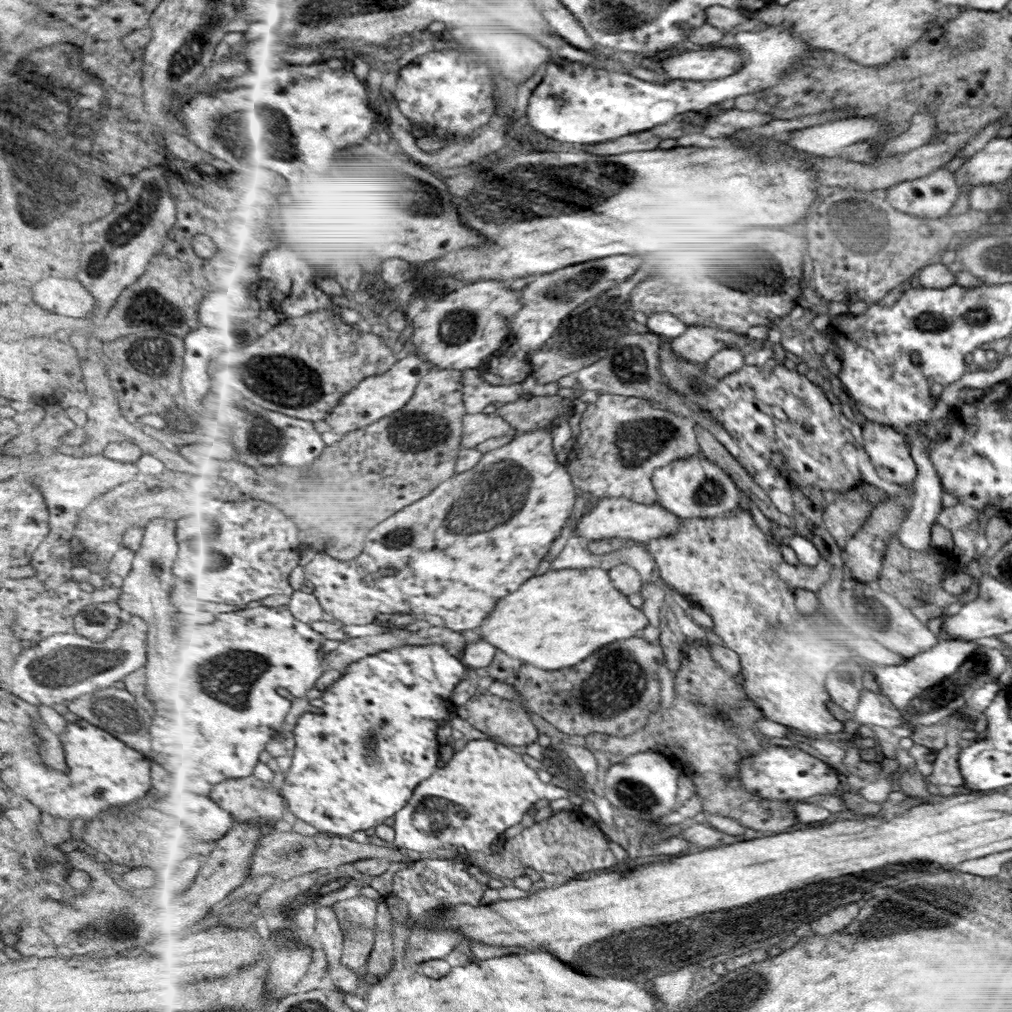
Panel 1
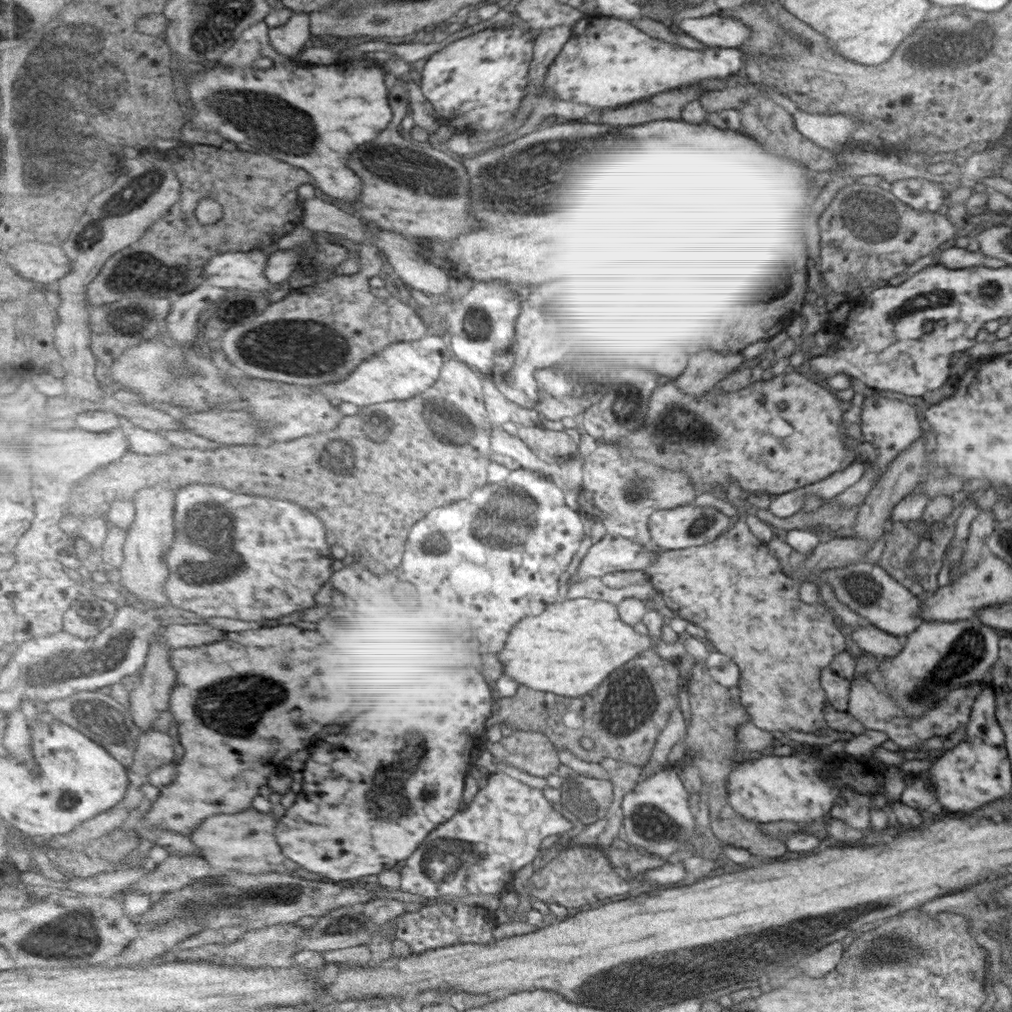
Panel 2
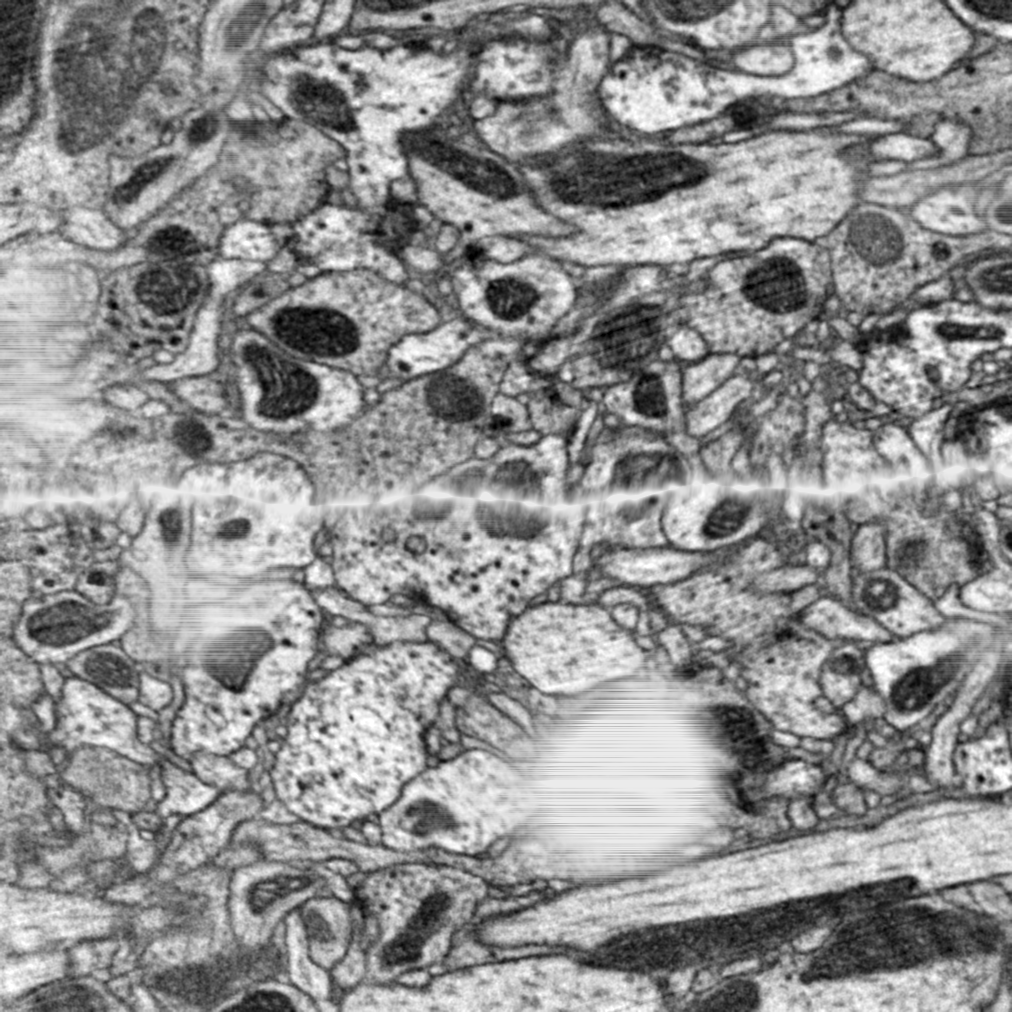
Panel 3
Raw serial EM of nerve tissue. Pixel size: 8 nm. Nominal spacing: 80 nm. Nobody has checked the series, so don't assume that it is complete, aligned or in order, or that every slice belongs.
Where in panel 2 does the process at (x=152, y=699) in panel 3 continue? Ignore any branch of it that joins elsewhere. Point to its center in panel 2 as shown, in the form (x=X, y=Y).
(x=157, y=748)

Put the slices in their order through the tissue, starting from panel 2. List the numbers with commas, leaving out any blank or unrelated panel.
2, 1, 3

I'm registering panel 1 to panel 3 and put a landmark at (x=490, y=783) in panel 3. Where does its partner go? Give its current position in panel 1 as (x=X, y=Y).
(x=488, y=772)

